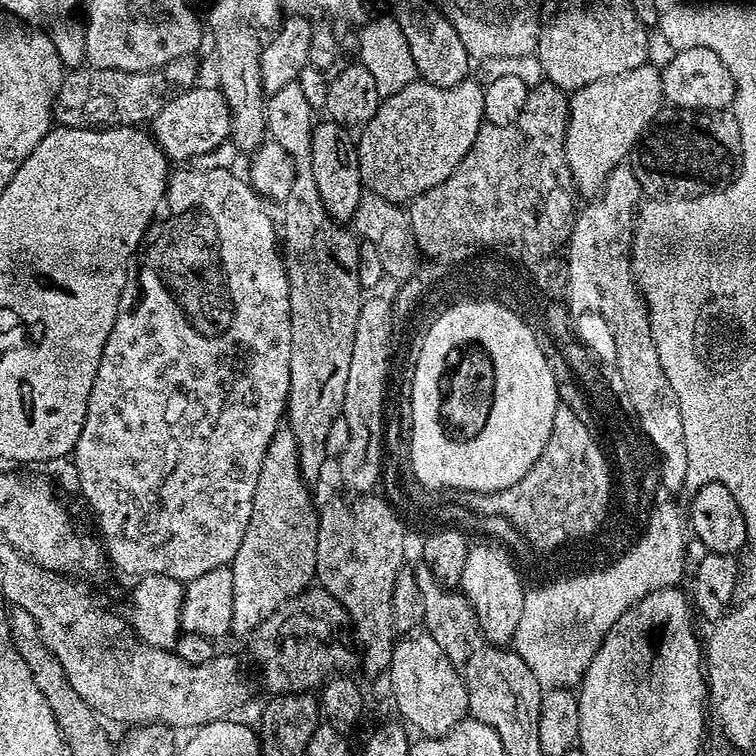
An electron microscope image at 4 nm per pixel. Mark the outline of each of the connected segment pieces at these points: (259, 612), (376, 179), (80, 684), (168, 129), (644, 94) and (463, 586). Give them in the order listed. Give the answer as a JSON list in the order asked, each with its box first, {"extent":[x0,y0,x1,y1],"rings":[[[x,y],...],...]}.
[{"extent":[230,426,318,637],"rings":[[[281,426],[270,446],[266,446],[266,458],[262,458],[262,470],[258,470],[258,486],[254,486],[250,522],[230,565],[234,578],[234,612],[230,614],[233,637],[251,637],[257,625],[316,580],[318,508],[312,505],[307,487],[300,475],[294,434]]]},{"extent":[356,78,484,206],"rings":[[[469,78],[467,80],[462,81],[461,84],[458,86],[450,86],[449,88],[439,88],[438,86],[434,86],[433,84],[426,84],[423,82],[413,82],[410,84],[407,84],[402,90],[398,90],[398,94],[394,94],[393,96],[386,96],[381,99],[380,105],[378,106],[378,110],[374,114],[374,118],[370,118],[368,120],[368,123],[363,125],[359,129],[360,136],[358,135],[358,143],[356,146],[356,153],[358,154],[358,162],[360,163],[360,178],[363,184],[363,187],[367,189],[369,193],[373,196],[381,196],[382,198],[386,198],[391,202],[392,204],[398,204],[401,206],[407,205],[413,198],[416,196],[423,196],[425,192],[429,192],[430,189],[432,189],[434,186],[438,186],[439,184],[444,184],[446,182],[446,178],[450,178],[450,174],[452,171],[455,170],[456,167],[460,165],[462,162],[462,158],[466,158],[466,154],[470,150],[470,146],[474,142],[474,138],[478,133],[480,133],[480,129],[482,125],[484,124],[484,111],[482,110],[482,98],[484,97],[484,89],[481,87],[481,85],[478,83],[477,85],[474,82],[475,79]]]},{"extent":[69,640,248,730],"rings":[[[141,640],[134,644],[134,660],[132,660],[132,670],[122,668],[114,676],[114,672],[90,672],[94,668],[74,668],[69,678],[70,685],[78,692],[82,700],[89,704],[93,711],[102,714],[105,721],[117,720],[123,726],[136,726],[157,722],[167,724],[173,730],[188,728],[195,730],[204,724],[209,724],[215,720],[223,720],[231,717],[232,712],[239,704],[244,704],[248,700],[248,680],[242,673],[236,672],[236,660],[232,656],[212,656],[209,660],[200,660],[197,664],[191,664],[188,660],[183,660],[180,656],[175,656],[175,651],[167,648],[155,648],[146,646],[146,642]]]},{"extent":[150,86,232,162],"rings":[[[197,86],[186,90],[186,94],[178,94],[174,102],[166,102],[166,106],[158,110],[156,117],[150,121],[150,134],[169,161],[189,162],[198,155],[210,154],[216,147],[228,142],[232,134],[232,116],[228,112],[226,98],[216,86]]]},{"extent":[564,62,665,198],"rings":[[[649,62],[638,66],[638,70],[630,70],[626,74],[618,74],[602,82],[590,82],[590,86],[582,86],[577,92],[571,93],[564,153],[572,171],[572,181],[575,182],[577,193],[581,197],[595,198],[600,195],[612,169],[621,167],[631,157],[636,145],[640,143],[641,136],[661,112],[665,103],[664,87],[660,77],[661,69],[655,68],[654,64]]]},{"extent":[459,542,520,646],"rings":[[[490,542],[486,548],[479,548],[476,552],[469,548],[466,554],[459,591],[472,603],[480,632],[492,644],[506,646],[508,636],[512,635],[520,617],[520,586],[517,584],[516,572],[512,572],[515,567],[508,548],[496,542]]]}]

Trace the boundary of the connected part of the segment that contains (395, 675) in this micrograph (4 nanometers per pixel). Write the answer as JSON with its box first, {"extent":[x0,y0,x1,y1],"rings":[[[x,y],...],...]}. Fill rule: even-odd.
{"extent":[387,634,469,737],"rings":[[[408,634],[393,643],[387,680],[392,687],[392,700],[397,710],[413,729],[416,727],[424,732],[420,734],[425,737],[446,734],[469,715],[468,691],[458,670],[454,670],[438,642],[426,634]]]}

